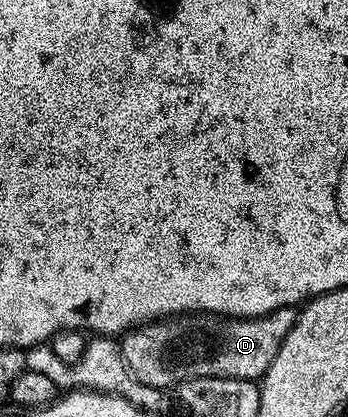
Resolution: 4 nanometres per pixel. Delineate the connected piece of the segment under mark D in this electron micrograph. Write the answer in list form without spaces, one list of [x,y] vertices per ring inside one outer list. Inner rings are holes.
[[[297,307],[275,309],[256,319],[234,319],[219,315],[190,313],[142,323],[120,336],[121,353],[134,379],[162,389],[203,377],[260,380],[267,373],[279,345],[297,323]]]

